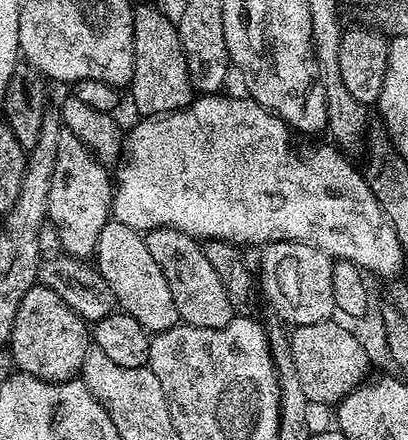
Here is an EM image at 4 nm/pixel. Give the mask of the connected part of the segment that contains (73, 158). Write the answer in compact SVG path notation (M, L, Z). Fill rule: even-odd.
M64 130L58 138L58 162L54 162L54 178L50 178L47 223L52 224L60 239L60 248L69 256L88 258L98 246L98 234L110 219L112 193L110 172L97 156L74 133Z

